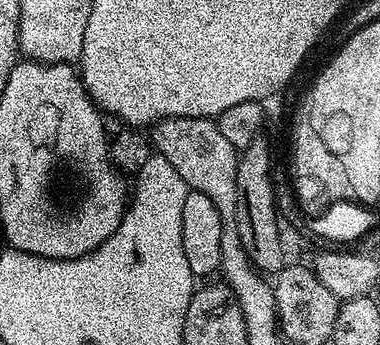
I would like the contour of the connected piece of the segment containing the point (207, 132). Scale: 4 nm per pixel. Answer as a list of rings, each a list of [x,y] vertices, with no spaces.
[[[179,116],[157,120],[150,132],[155,151],[188,183],[193,192],[206,194],[222,218],[236,215],[236,161],[238,149],[226,142],[222,130],[218,130],[215,119],[199,116]]]

